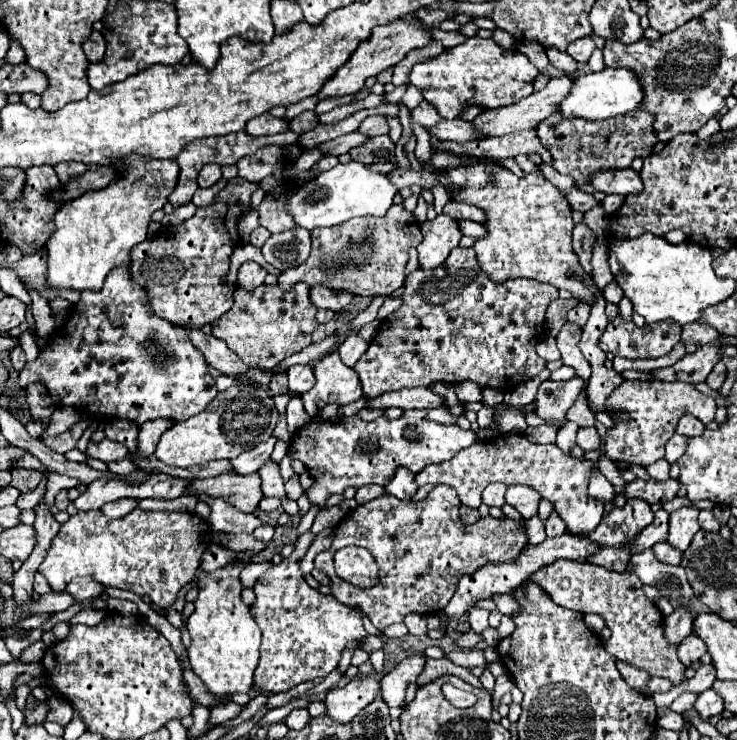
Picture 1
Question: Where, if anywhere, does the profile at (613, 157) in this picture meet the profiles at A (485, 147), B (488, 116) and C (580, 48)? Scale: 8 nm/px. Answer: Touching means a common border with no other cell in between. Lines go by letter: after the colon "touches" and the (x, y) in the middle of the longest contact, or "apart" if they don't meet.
A: touches (544, 146)
B: touches (544, 119)
C: apart

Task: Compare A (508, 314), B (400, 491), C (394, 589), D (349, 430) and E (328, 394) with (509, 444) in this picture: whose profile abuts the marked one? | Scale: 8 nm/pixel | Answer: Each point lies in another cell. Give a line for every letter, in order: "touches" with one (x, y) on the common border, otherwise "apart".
A: apart
B: touches (415, 482)
C: touches (453, 489)
D: touches (448, 459)
E: apart

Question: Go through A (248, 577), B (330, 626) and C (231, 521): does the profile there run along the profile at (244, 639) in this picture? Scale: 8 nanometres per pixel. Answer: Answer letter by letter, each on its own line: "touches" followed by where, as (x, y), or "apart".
A: touches (240, 578)
B: touches (260, 643)
C: apart

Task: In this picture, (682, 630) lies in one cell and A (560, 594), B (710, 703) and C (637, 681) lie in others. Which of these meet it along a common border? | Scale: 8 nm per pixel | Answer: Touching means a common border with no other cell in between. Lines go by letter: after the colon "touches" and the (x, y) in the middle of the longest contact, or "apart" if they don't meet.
A: touches (665, 634)
B: apart
C: apart

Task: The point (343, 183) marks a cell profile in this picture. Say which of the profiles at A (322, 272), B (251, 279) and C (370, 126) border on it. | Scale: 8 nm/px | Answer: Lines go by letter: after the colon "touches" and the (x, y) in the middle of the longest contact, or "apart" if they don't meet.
A: touches (351, 218)
B: apart
C: apart

